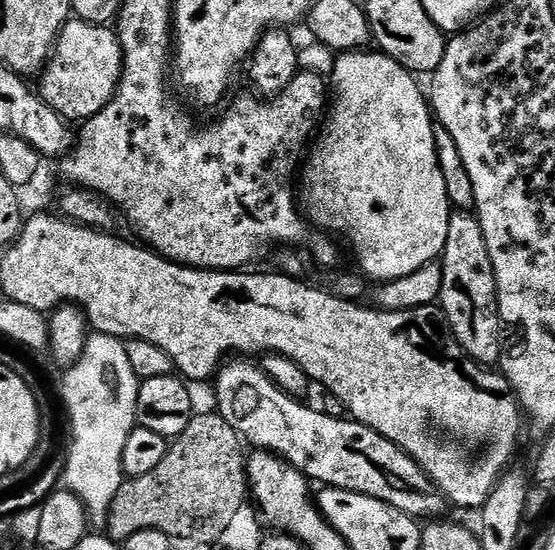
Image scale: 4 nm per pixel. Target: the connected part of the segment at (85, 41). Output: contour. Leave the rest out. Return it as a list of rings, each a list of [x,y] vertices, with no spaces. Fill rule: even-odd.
[[[70,20],[60,29],[60,37],[56,39],[52,56],[39,75],[38,93],[45,104],[54,108],[54,112],[61,114],[69,123],[80,124],[93,118],[95,114],[102,112],[102,108],[106,108],[106,104],[110,104],[120,83],[122,71],[124,71],[124,53],[120,47],[120,35],[111,25],[95,26],[92,22]]]

